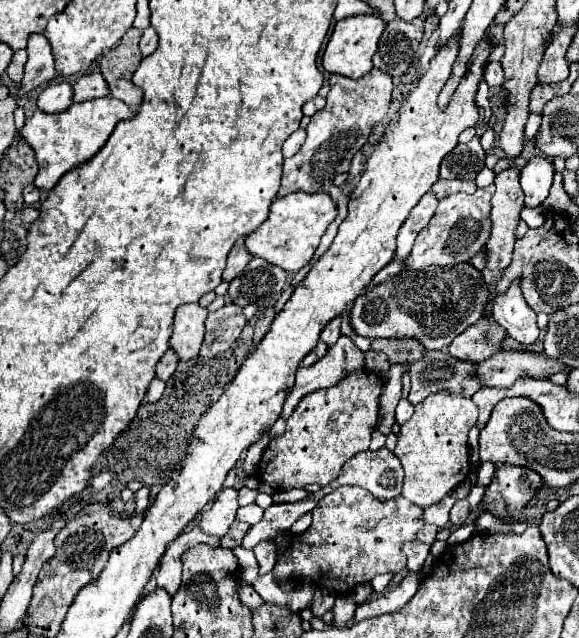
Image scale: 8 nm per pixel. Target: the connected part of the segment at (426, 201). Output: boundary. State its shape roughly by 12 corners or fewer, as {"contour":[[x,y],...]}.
{"contour":[[438,199],[418,201],[398,233],[396,259],[410,255],[414,239],[434,217]]}

